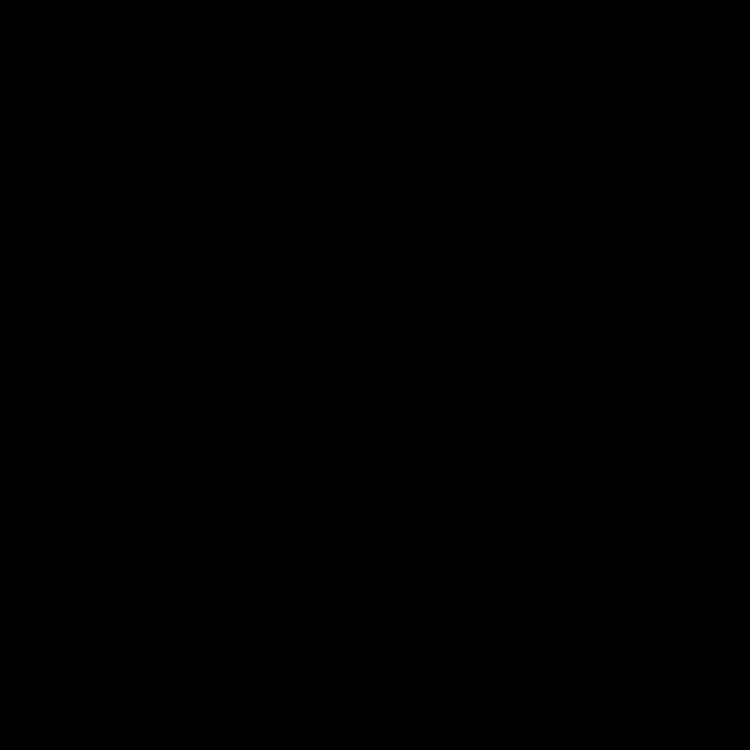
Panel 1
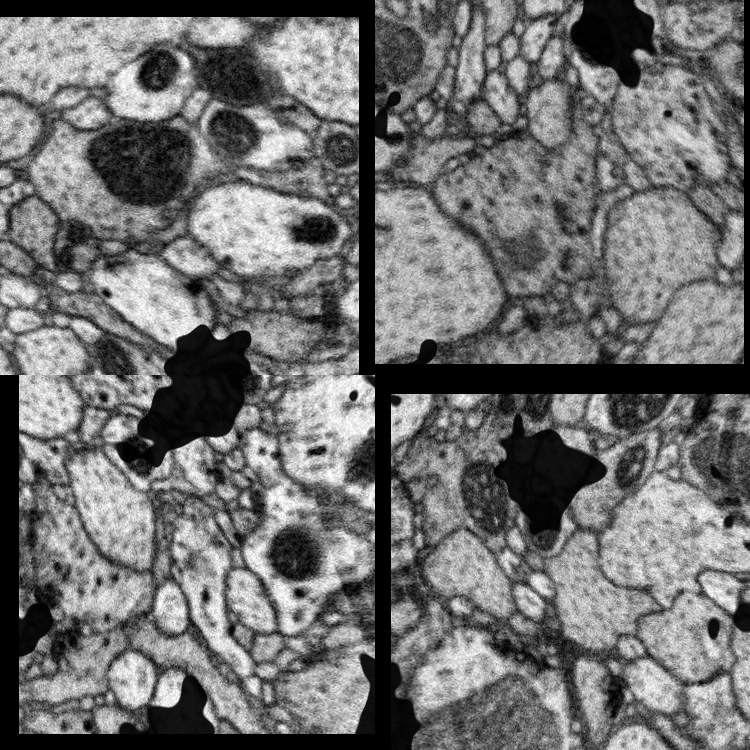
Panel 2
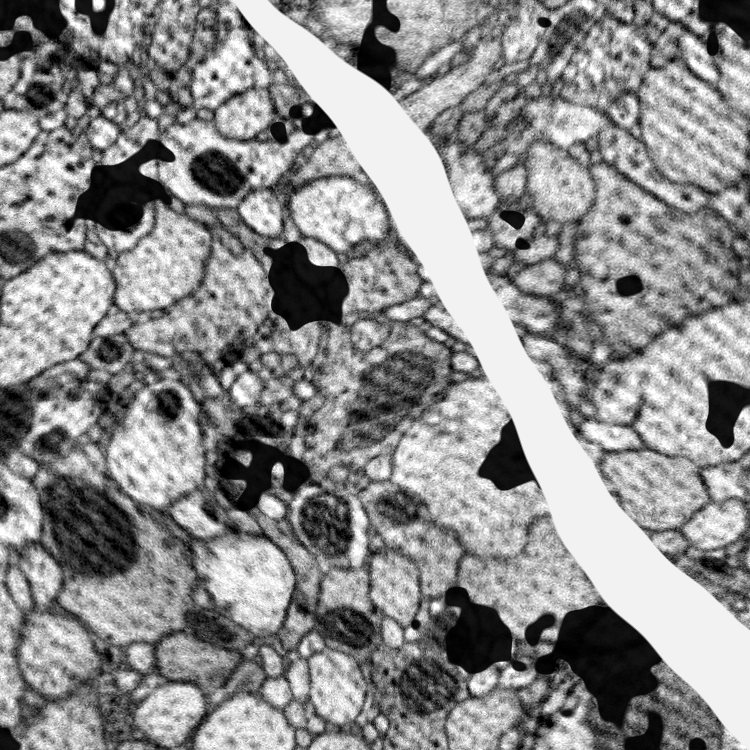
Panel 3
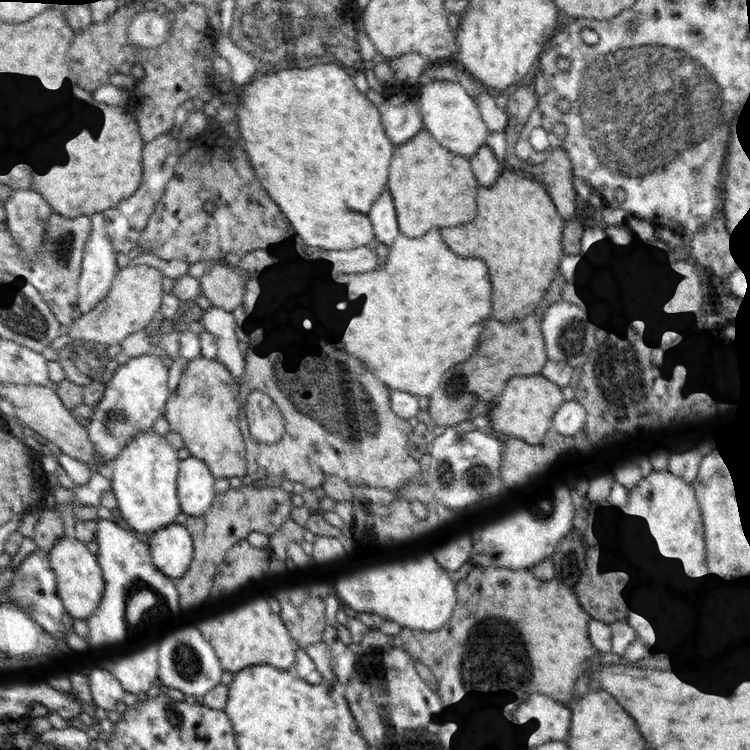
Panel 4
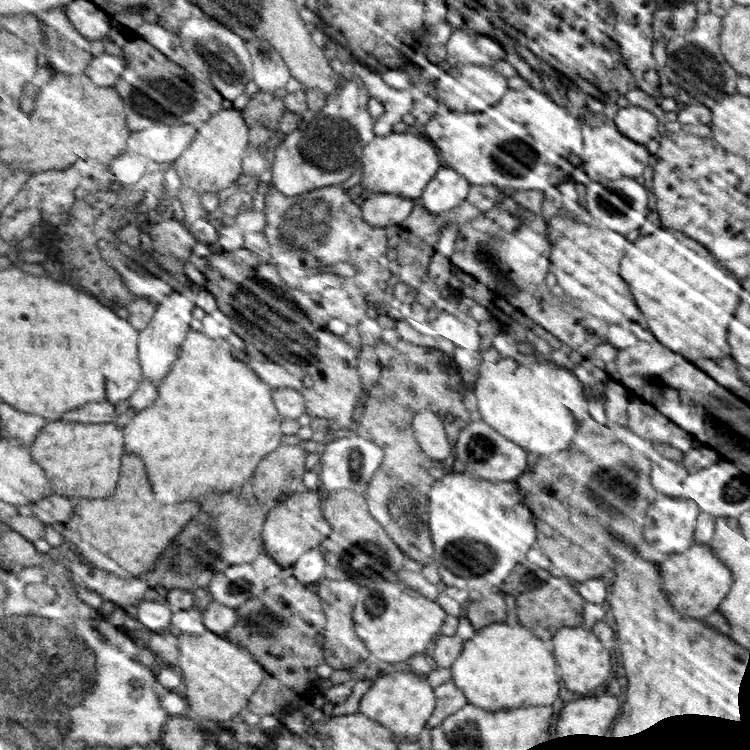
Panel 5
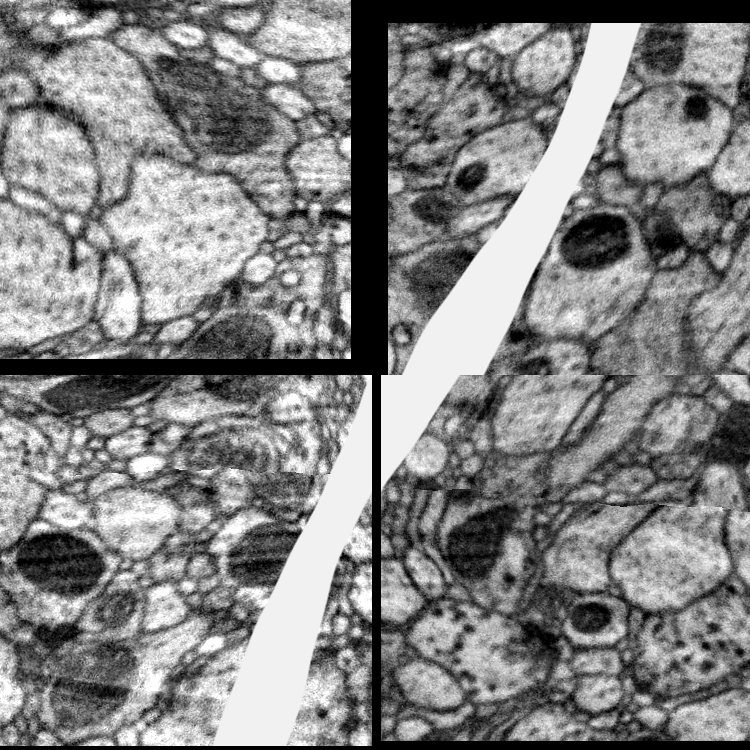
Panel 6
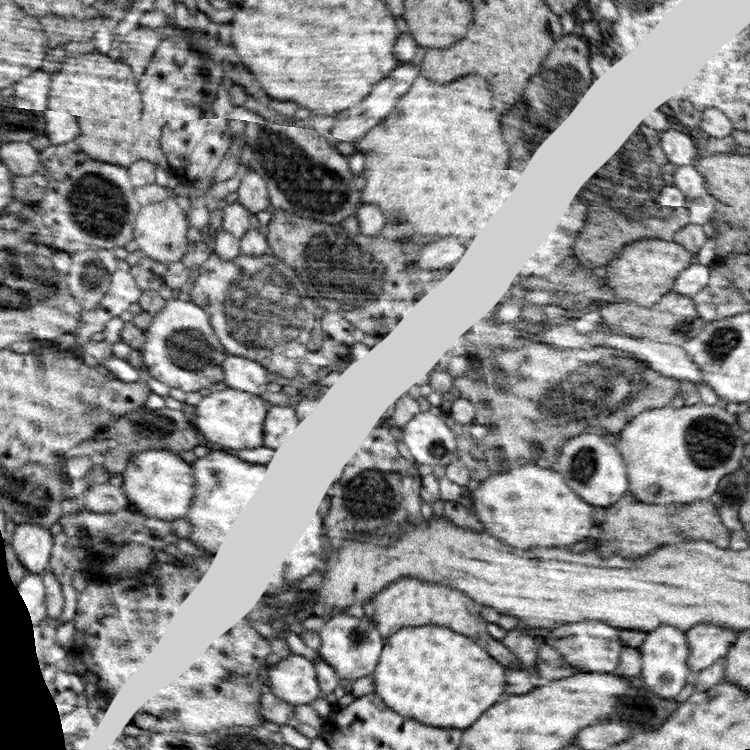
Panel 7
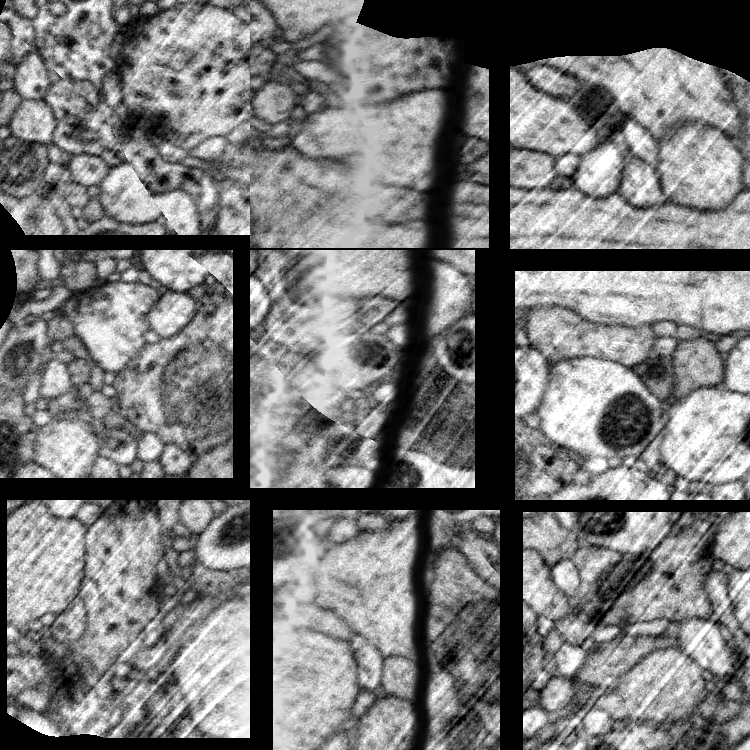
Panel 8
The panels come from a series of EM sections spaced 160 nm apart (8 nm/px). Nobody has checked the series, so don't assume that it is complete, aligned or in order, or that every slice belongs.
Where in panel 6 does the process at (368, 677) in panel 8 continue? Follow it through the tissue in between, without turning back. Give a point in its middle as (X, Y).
(117, 306)

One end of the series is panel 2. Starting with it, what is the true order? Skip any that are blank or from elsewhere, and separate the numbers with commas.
2, 3, 4, 5, 6, 7, 8

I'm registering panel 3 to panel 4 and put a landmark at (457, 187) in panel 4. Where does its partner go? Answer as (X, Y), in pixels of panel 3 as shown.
(664, 513)

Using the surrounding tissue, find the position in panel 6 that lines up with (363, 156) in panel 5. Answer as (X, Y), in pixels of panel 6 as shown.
(339, 579)

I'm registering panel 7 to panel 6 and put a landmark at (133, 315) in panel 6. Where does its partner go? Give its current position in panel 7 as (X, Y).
(372, 157)

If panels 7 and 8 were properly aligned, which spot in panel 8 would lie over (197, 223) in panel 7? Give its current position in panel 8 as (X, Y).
(119, 460)

